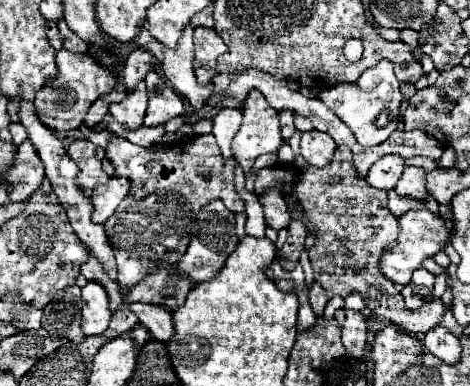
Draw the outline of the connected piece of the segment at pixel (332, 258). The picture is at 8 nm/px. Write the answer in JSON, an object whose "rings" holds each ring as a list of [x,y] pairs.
{"rings":[[[342,145],[336,149],[334,159],[326,167],[308,167],[302,171],[296,183],[296,197],[308,215],[308,219],[318,227],[316,243],[308,249],[310,263],[314,269],[314,279],[326,289],[328,297],[360,293],[368,309],[406,333],[428,333],[434,325],[440,325],[448,307],[442,299],[432,299],[417,311],[410,311],[400,295],[400,285],[394,285],[380,271],[380,255],[384,247],[392,247],[398,237],[398,219],[390,213],[386,205],[386,191],[374,189],[366,179],[358,177],[352,161],[350,147]]]}

